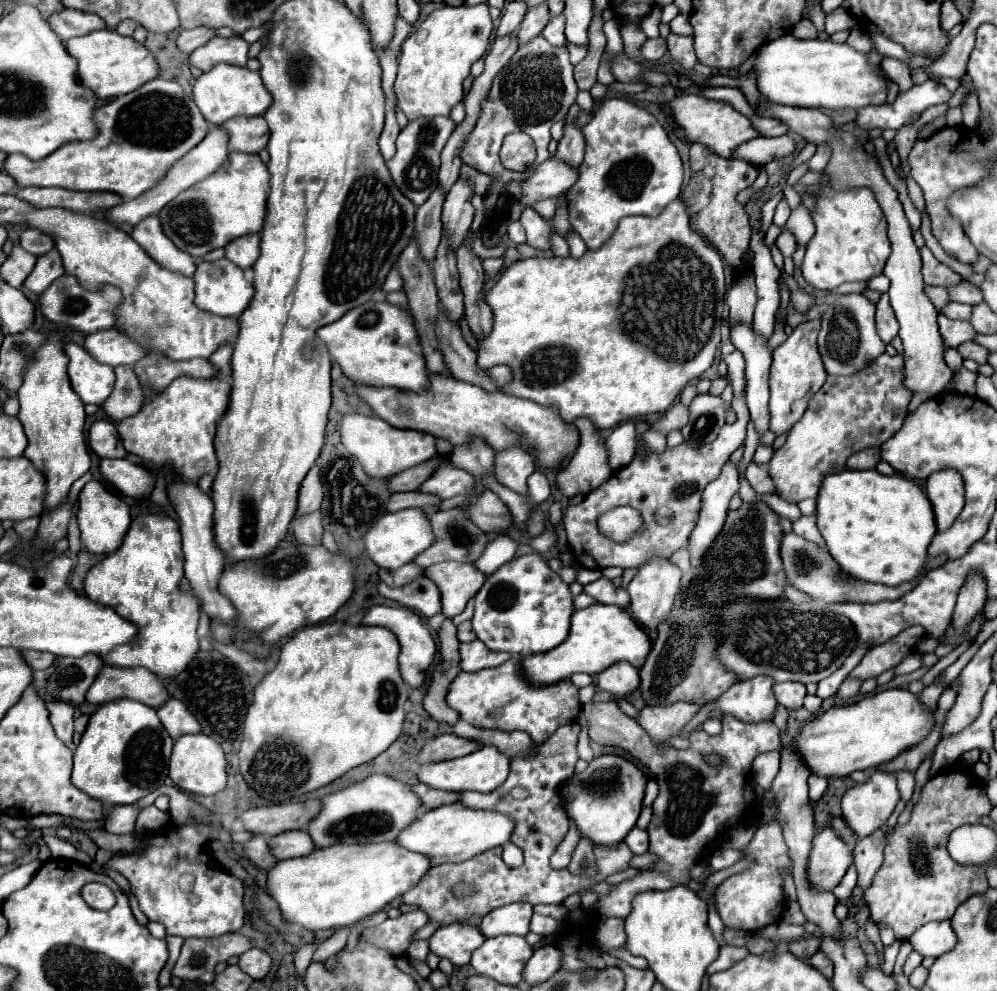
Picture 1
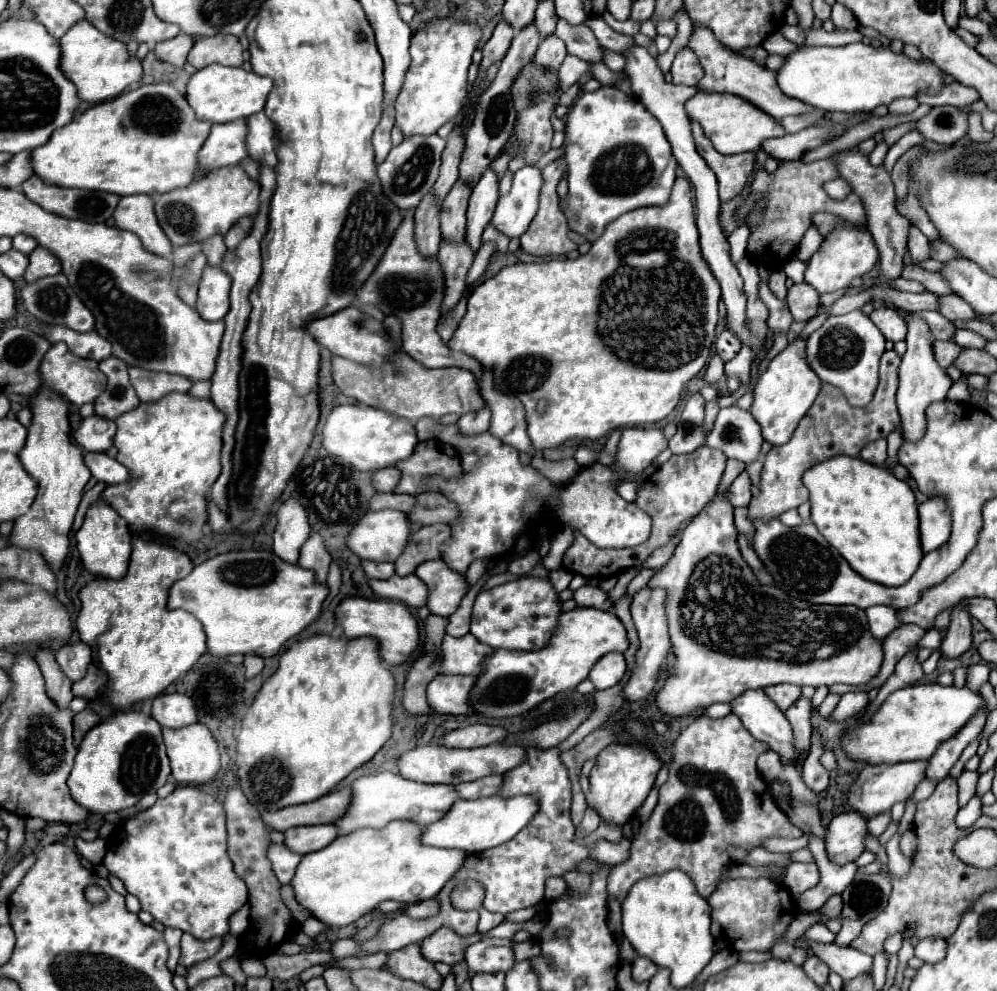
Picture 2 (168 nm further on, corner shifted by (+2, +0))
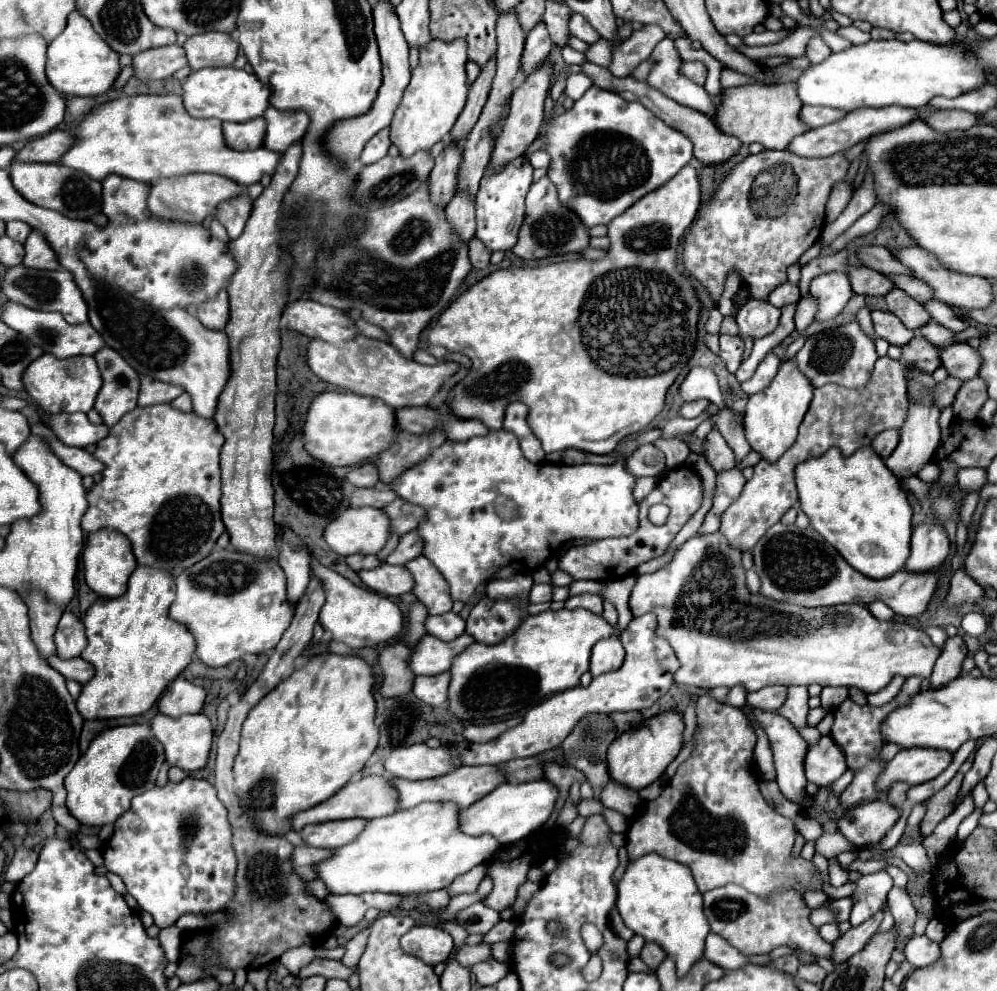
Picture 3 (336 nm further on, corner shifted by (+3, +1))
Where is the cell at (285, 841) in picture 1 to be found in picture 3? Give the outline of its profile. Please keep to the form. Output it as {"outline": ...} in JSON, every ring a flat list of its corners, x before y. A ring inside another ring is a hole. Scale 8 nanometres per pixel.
{"outline":[[361,818,333,820,333,822,321,822,321,824,307,824,299,834,307,846,333,850,357,838,357,834,361,832,361,826,365,826,365,820]]}

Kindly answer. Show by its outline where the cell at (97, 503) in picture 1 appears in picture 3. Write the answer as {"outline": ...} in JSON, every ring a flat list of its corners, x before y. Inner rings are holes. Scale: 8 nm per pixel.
{"outline":[[101,528,87,536,87,546,83,550,83,568,85,568,85,582,91,590,105,598,117,598,117,594,125,592,127,580,131,572,137,568,133,558,131,542,121,536,121,532,113,528]]}

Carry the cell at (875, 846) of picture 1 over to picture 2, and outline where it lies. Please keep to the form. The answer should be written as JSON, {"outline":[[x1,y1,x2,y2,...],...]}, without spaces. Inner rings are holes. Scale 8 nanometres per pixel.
{"outline":[[890,813,876,815,876,817,870,821,870,833,872,833,874,837,880,837,880,835,886,831,888,823,890,823]]}

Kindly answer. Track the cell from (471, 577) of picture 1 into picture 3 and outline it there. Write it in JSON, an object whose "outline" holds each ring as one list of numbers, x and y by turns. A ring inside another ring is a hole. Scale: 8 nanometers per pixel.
{"outline":[[419,556,405,566,415,578,413,594,427,606,429,614,445,614,453,608,449,584,445,584,443,574,433,566,433,562]]}

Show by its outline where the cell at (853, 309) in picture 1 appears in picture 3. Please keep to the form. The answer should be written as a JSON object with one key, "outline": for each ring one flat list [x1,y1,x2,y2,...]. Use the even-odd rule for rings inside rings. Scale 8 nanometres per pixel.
{"outline":[[851,320,847,324,841,324,841,326,809,336,805,346,795,356,799,370,811,380,815,388,829,384,829,382,835,382,845,388,855,388,855,390,865,388,871,378,875,360,877,360,875,340,861,330,857,320]]}

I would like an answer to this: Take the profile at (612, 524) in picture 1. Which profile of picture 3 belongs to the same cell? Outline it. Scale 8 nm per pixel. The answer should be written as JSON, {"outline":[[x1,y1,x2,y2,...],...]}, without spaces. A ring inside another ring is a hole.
{"outline":[[493,430,487,436,471,438,459,444,447,440,443,446,433,450,429,458,409,468,397,482,391,486,379,482,377,488,391,488,405,502,419,504,427,510,427,520,417,528,425,540,423,556,427,556,445,576,453,600,467,604,475,600,475,588,481,582,509,578,523,572,523,566,525,572,535,572,567,540,603,540,633,534,639,528,639,508,633,498,635,482,637,478,629,474,623,458,607,466,559,466,549,462,533,464,525,460,519,442,511,432]]}

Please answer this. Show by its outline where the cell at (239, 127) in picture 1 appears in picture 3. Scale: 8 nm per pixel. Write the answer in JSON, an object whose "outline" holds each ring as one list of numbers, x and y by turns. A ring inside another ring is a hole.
{"outline":[[273,106,265,110,263,118,267,122,263,146,279,154,285,152,299,138,303,138,309,126,309,118,305,112,277,112]]}

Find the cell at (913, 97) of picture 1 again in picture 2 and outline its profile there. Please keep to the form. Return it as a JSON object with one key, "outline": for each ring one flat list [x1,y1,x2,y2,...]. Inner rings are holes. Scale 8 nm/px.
{"outline":[[958,81,946,85,938,95,918,95,918,103,926,103,930,107,934,105,952,105,952,107,966,107,966,105,972,105,974,101,978,101,980,95,978,91,974,91,972,87,966,87]]}

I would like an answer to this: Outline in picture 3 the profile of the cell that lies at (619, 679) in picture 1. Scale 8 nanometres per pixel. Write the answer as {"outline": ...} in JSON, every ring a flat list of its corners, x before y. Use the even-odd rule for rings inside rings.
{"outline":[[619,630,613,638,605,638,603,642,597,642,597,646,591,652,591,674,593,678,605,674,605,672,613,672,619,670,625,658,625,650,621,646,619,640]]}

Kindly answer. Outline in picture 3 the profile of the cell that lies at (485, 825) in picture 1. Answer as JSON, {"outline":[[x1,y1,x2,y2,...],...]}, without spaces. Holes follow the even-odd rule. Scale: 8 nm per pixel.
{"outline":[[535,780,525,784,501,784,485,798,477,800,475,804,459,812,459,830,469,836,491,834,499,844,517,842,527,834,531,834,533,830,541,828,549,820,557,794,559,794,557,786,547,780]]}

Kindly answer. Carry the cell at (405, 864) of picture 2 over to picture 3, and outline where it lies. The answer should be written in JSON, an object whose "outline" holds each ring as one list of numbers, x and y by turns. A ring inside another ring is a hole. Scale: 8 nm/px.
{"outline":[[433,802,419,804,413,810,397,810,383,818,373,818,365,824,363,832,349,844,335,848,327,860,315,864,319,880,325,882,329,894,365,894,365,892,385,892,385,894,427,894,433,890,447,888,453,878,469,872,473,866,489,860,499,844,493,836,467,836,457,830,457,814,453,806,437,806]]}

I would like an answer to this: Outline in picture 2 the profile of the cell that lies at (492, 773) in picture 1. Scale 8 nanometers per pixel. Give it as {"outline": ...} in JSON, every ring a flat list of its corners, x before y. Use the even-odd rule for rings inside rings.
{"outline":[[424,745,424,747,416,747,412,751,406,751,398,757,396,765,402,777,410,779,410,781,418,781,418,783,466,783,466,781,474,781,486,775,494,775,494,773,504,773,510,771,512,767,518,767,520,763,526,761,526,749,522,747,504,747,504,745,490,745,490,747,478,747,478,749,470,749,470,751,458,751,458,749,450,749,450,747,442,747,442,745]]}

